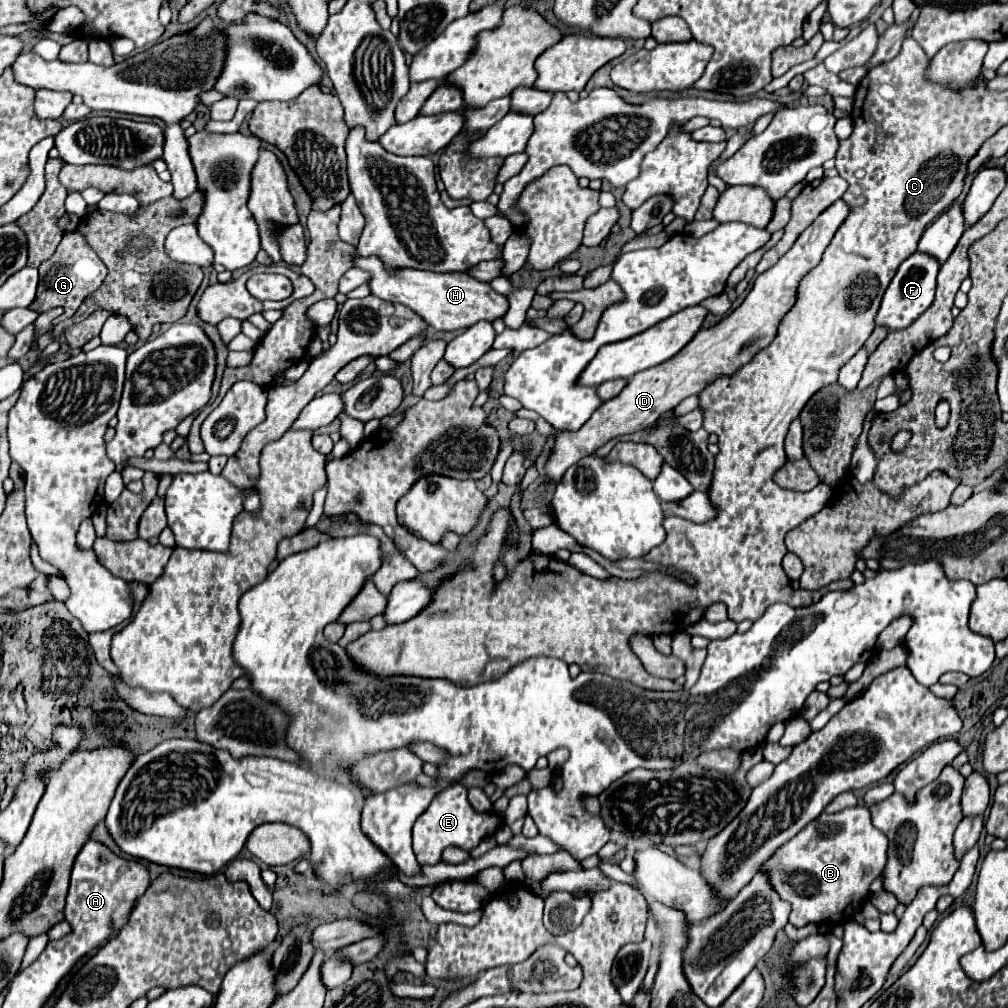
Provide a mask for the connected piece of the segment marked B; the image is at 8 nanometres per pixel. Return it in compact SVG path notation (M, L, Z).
M856 805L832 815L822 813L818 821L812 821L810 825L806 825L806 829L802 829L802 833L786 841L786 845L780 845L776 853L760 867L760 871L766 873L768 883L780 895L780 899L792 905L788 921L794 927L804 927L808 923L814 923L814 925L846 923L852 919L852 915L860 913L862 897L868 895L870 883L884 869L886 849L888 849L888 839L882 831L874 829L870 821L870 811L866 807Z

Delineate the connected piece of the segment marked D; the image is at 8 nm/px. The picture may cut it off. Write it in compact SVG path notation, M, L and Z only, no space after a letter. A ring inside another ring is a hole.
M838 199L834 205L830 205L830 209L818 215L818 219L796 239L792 249L784 257L780 257L774 267L756 277L752 291L746 295L744 303L738 309L726 315L720 323L708 329L700 329L694 341L690 341L690 345L686 345L682 353L678 353L678 357L672 357L670 361L664 361L664 365L656 365L654 369L644 369L642 373L634 375L626 389L614 399L606 401L598 411L594 411L580 431L562 431L556 437L554 453L546 465L548 479L560 481L570 465L580 461L582 457L592 455L610 439L654 425L682 399L698 395L698 391L704 391L720 377L734 375L740 367L752 361L754 353L766 349L774 341L782 317L794 307L800 281L822 261L822 253L838 231L838 225L846 219L846 213L846 203Z

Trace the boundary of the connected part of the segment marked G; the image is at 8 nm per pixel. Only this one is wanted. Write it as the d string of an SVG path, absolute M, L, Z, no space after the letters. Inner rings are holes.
M78 229L70 231L70 233L66 233L62 237L62 243L58 245L56 253L50 259L42 261L42 265L40 265L38 295L32 301L30 309L38 311L38 313L44 313L44 311L48 311L52 307L62 307L64 313L54 323L66 321L66 319L70 319L76 313L76 309L80 307L80 303L102 285L106 273L108 273L106 265L102 265L102 261L98 259L98 255L86 243L86 237Z

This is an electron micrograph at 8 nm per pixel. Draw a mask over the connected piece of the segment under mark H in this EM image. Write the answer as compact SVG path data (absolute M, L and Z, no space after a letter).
M356 257L354 267L366 269L372 275L370 289L376 297L410 307L438 331L468 329L478 321L494 323L496 319L502 319L508 311L508 301L504 295L496 293L488 283L474 279L468 273L426 273L418 269L400 269L396 273L388 273L382 261L378 261L376 257Z

